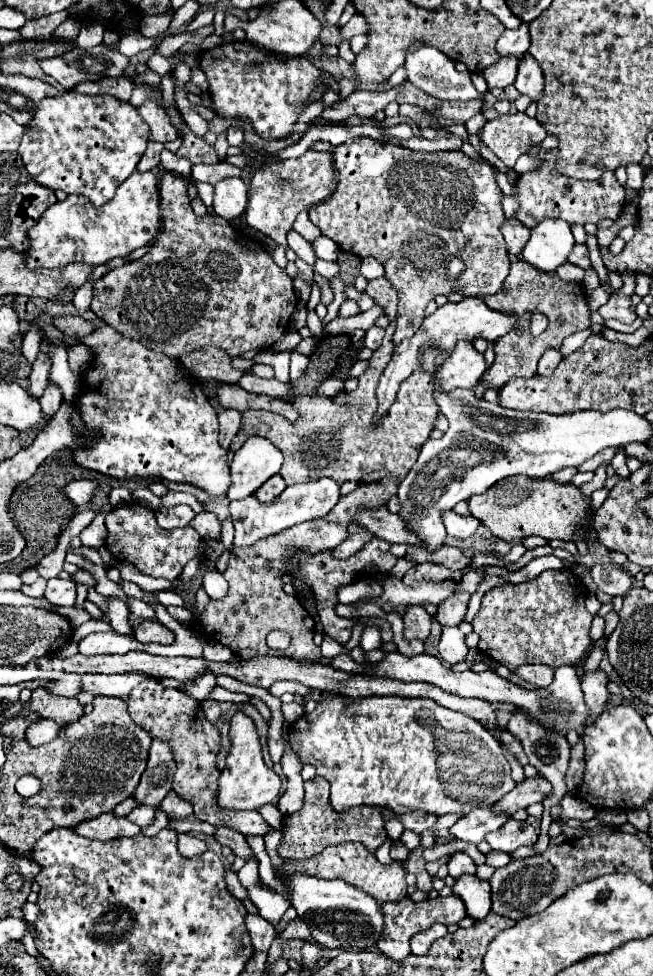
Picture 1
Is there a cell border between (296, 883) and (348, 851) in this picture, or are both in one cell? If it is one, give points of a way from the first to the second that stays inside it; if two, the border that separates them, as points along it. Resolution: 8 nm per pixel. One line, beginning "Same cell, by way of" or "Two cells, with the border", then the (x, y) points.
Two cells, with the border (280, 878), (295, 872), (302, 872), (324, 879), (344, 880), (355, 886), (355, 888), (362, 890)

